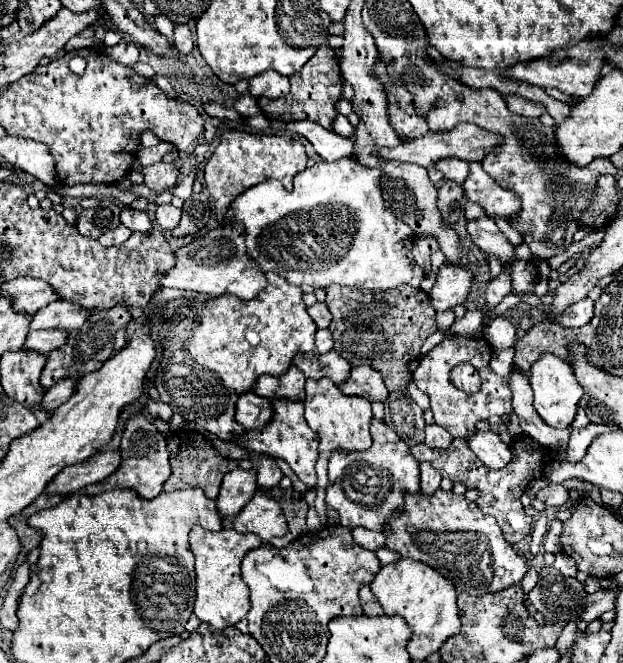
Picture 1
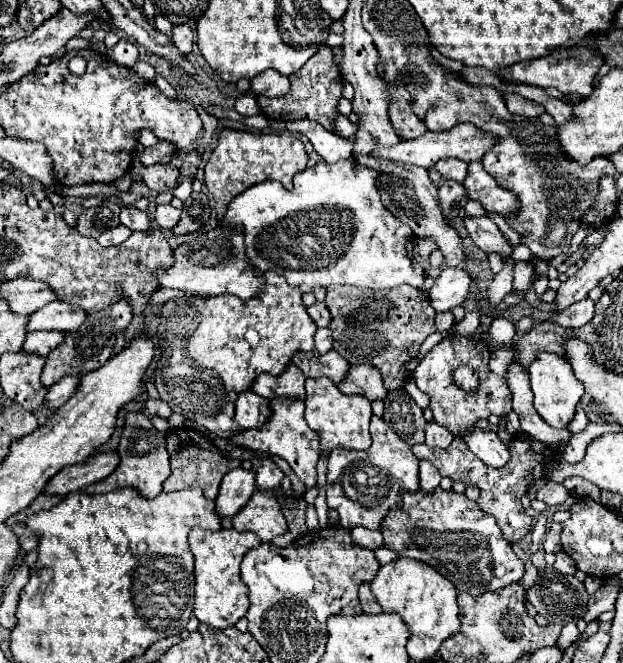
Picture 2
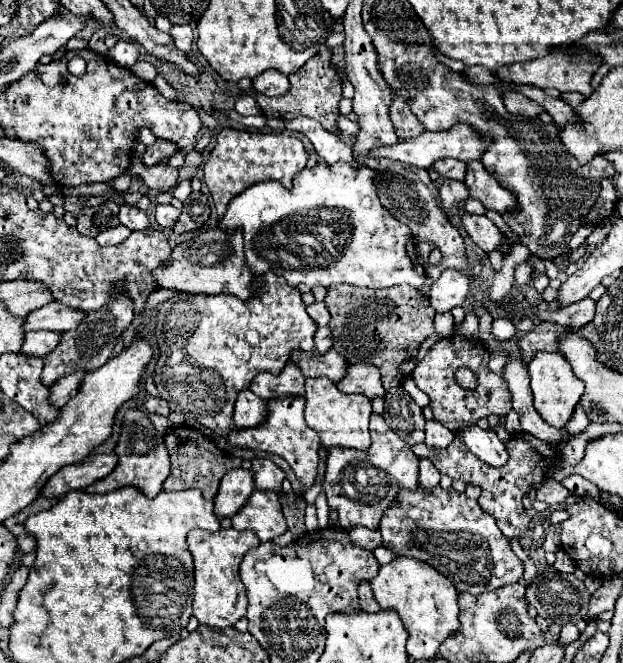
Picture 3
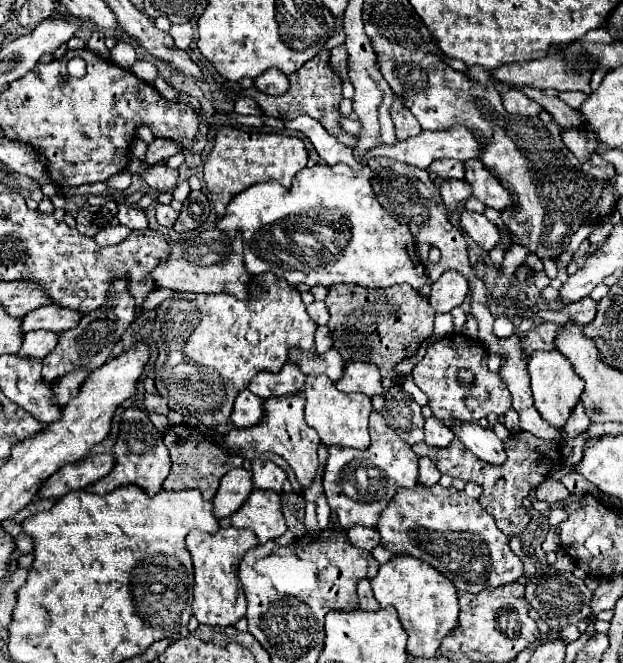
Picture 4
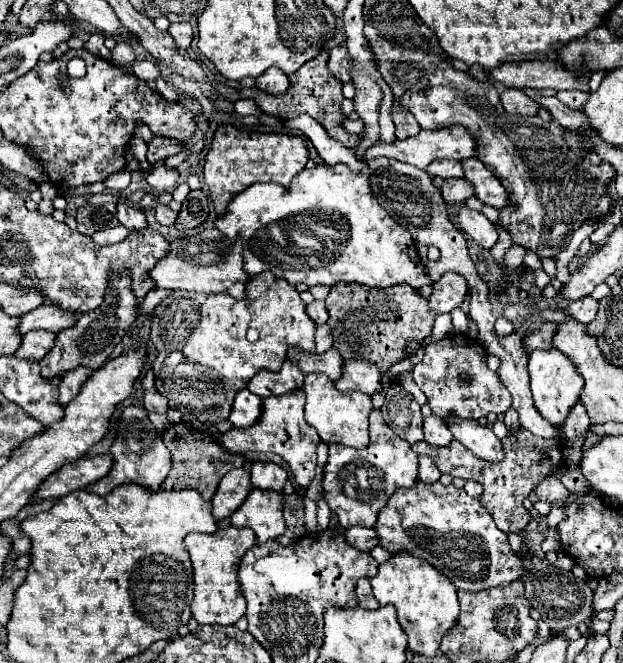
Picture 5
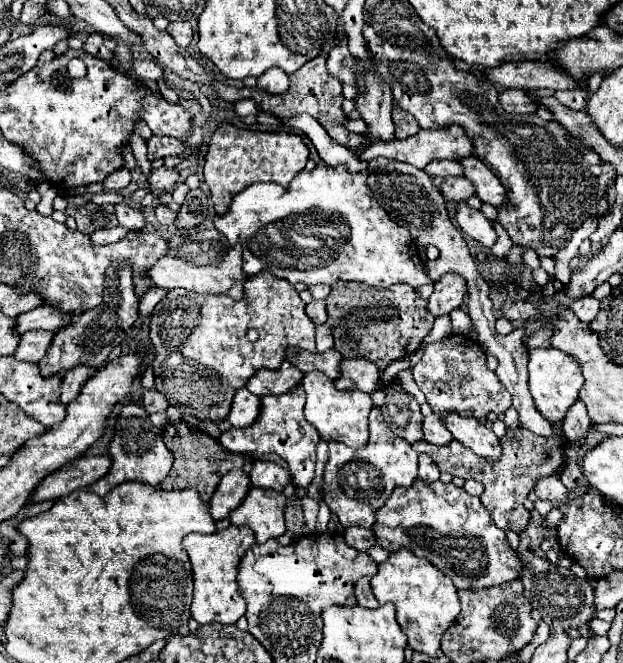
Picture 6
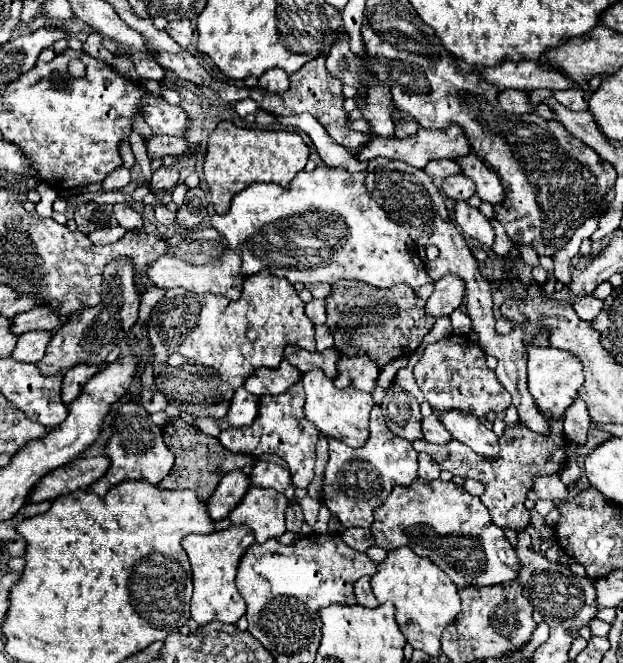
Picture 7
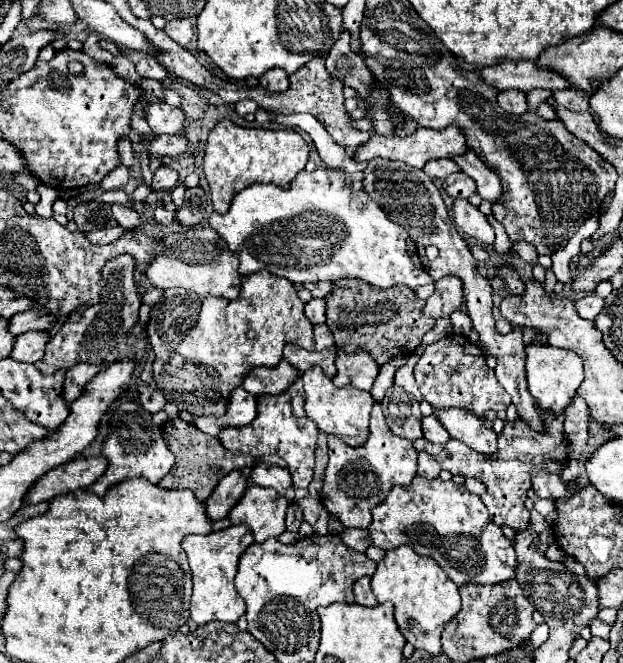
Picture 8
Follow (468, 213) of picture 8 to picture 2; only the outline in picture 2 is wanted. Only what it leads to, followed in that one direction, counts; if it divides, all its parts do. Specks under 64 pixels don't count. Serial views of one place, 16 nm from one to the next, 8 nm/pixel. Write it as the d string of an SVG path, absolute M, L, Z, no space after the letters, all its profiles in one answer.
M488 216L464 218L464 224L466 224L466 230L468 230L472 242L486 254L496 252L502 260L508 260L512 256L510 242L506 240L506 236L498 230L498 226Z

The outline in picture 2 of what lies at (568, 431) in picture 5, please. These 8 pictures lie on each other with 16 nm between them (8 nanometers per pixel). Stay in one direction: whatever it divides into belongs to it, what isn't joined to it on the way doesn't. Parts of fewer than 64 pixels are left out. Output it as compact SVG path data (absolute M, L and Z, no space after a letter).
M578 406L578 412L576 412L576 416L574 416L574 422L568 424L568 430L570 430L570 432L580 432L580 430L584 430L588 424L590 424L588 416L586 416L584 410Z

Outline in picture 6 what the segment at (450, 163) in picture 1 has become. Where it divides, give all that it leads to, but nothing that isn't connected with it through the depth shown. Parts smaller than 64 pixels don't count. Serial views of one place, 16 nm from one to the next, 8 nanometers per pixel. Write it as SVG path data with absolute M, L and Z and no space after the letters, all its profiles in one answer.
M434 160L424 168L432 178L448 178L448 176L462 176L462 166L458 160Z

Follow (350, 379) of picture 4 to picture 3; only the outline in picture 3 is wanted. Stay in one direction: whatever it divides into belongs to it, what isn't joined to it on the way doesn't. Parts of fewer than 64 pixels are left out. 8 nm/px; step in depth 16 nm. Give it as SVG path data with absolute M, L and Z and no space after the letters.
M350 364L344 380L340 380L336 386L344 394L364 394L370 400L386 396L380 372L372 364Z

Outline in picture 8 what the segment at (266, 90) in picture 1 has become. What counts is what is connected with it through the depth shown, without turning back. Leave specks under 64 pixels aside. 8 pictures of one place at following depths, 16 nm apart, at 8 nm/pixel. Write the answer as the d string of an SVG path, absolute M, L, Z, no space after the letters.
M272 68L258 78L258 86L268 92L284 92L288 90L288 74L282 68Z

